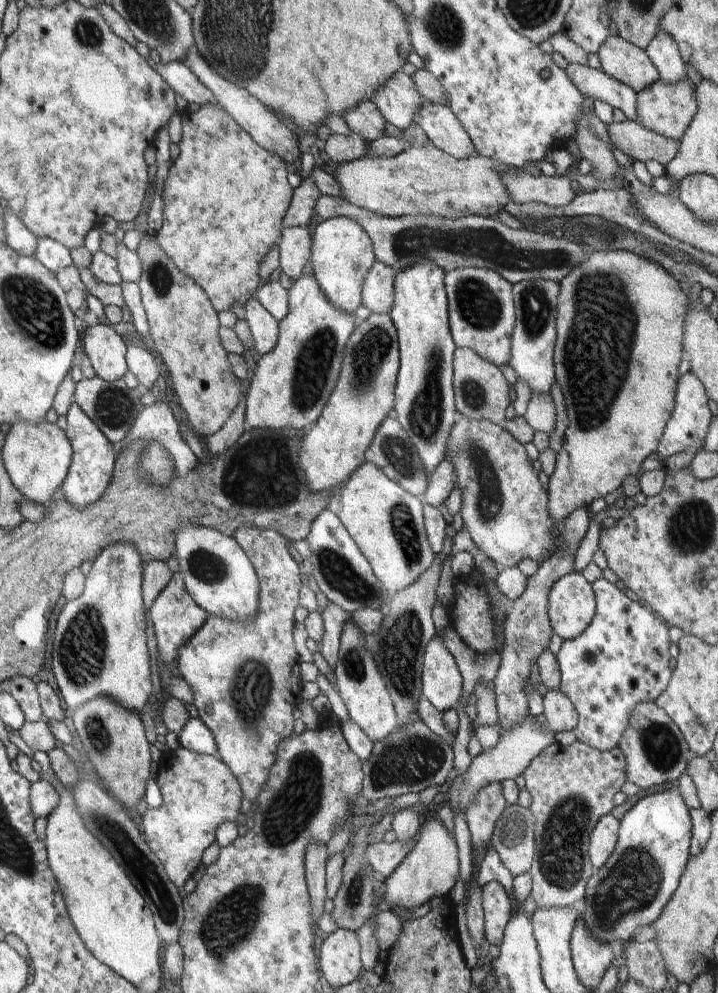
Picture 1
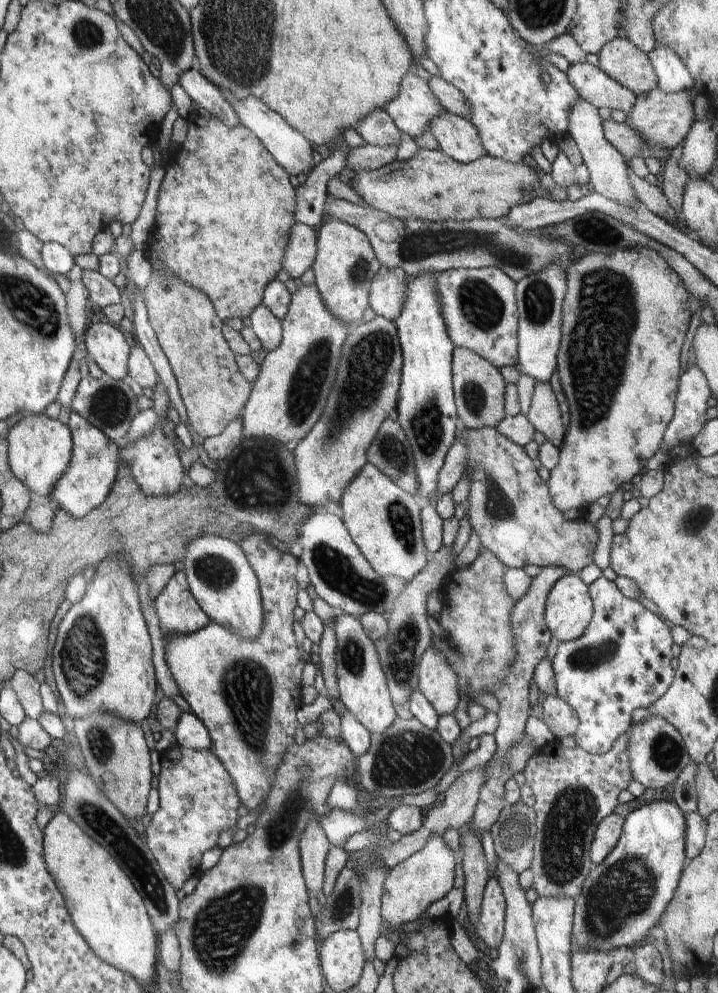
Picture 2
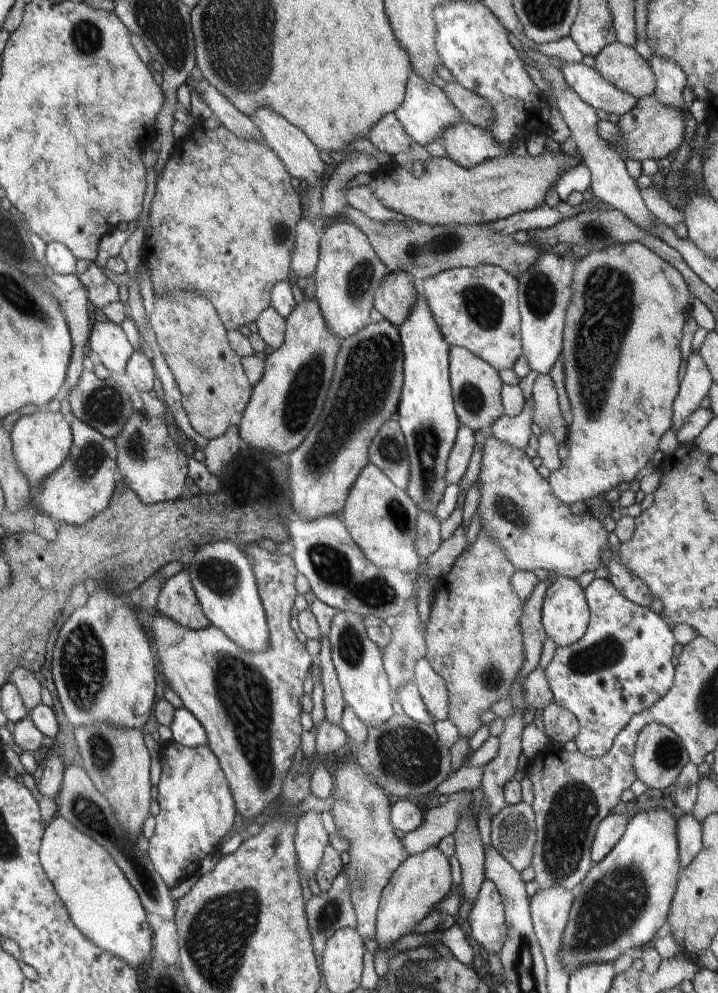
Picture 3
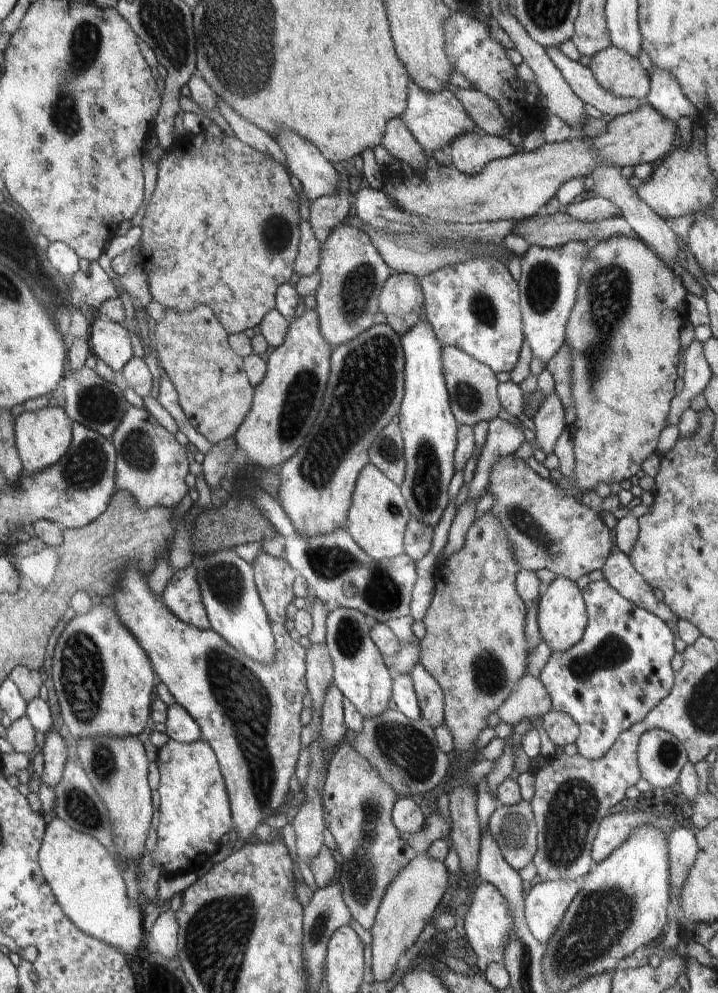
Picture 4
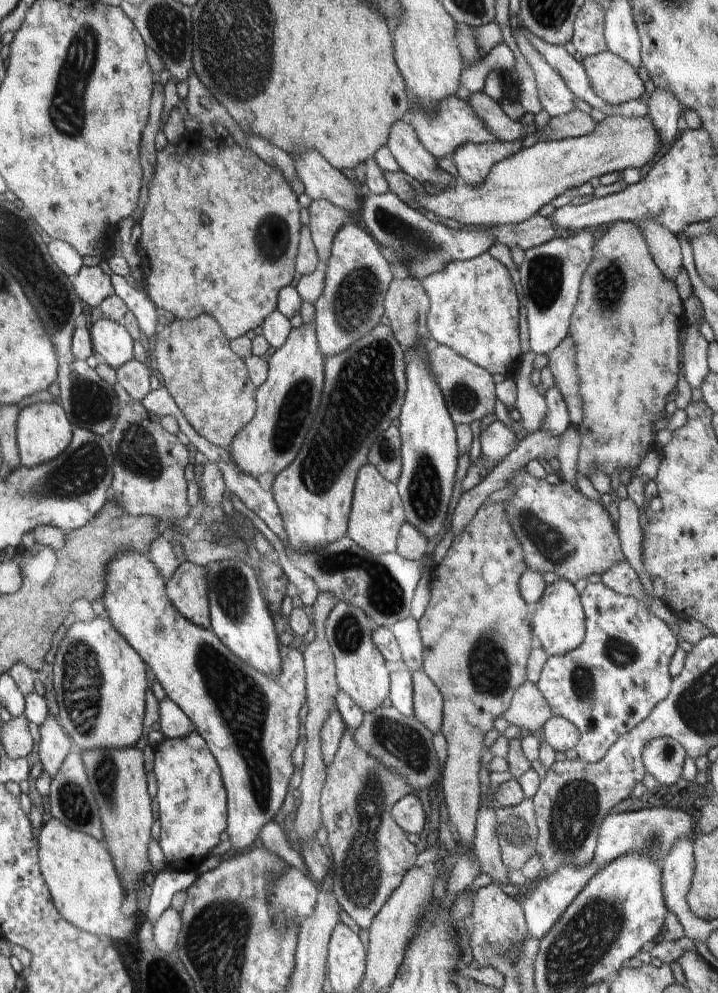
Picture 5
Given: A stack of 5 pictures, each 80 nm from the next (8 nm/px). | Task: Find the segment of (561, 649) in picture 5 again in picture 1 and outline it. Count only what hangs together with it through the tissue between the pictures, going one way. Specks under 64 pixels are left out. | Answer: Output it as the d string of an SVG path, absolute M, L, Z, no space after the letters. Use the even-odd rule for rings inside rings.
M573 571L554 582L548 613L554 635L563 640L577 638L594 619L595 593L580 571Z

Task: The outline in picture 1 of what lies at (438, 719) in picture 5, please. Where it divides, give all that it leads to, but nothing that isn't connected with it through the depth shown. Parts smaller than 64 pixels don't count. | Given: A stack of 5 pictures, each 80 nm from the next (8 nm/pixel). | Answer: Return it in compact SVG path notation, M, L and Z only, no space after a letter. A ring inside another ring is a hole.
M440 632L428 642L424 654L422 687L423 698L442 714L456 708L462 696L462 676Z

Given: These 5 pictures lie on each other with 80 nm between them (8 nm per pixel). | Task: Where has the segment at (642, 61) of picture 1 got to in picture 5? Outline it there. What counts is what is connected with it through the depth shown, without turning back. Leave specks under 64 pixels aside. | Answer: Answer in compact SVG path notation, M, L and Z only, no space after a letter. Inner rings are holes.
M608 50L584 57L581 65L593 91L608 104L621 105L639 99L645 89L650 89L647 79L639 71Z

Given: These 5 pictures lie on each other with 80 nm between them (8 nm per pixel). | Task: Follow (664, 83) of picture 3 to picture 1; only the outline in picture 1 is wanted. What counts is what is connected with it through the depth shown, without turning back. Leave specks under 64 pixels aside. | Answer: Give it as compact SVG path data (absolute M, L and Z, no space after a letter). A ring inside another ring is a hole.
M666 30L656 32L645 52L664 82L674 84L691 75L682 61L678 44Z

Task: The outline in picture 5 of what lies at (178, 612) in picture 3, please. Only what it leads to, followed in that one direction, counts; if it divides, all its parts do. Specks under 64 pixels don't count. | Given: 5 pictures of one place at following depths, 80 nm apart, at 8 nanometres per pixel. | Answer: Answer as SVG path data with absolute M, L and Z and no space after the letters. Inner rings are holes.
M186 561L176 568L165 587L172 606L186 620L202 628L210 629L206 573L205 567Z

